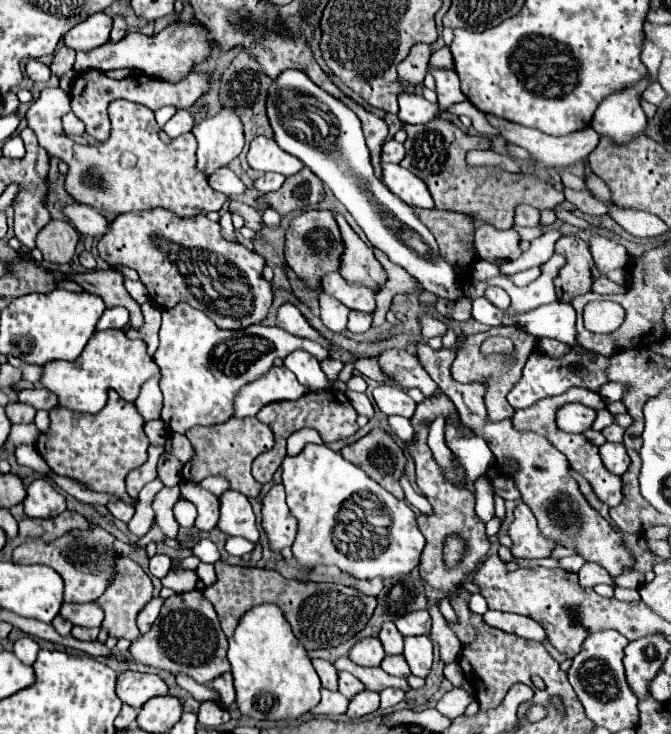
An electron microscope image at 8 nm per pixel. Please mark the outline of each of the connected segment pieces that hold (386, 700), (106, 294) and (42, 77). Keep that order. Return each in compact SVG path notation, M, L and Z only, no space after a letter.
M384 689L380 693L380 709L390 709L390 707L398 705L402 699L404 699L402 689Z
M94 269L94 271L86 271L86 273L74 273L74 275L68 275L68 279L76 281L86 291L100 295L106 305L126 307L130 311L130 325L132 327L142 325L144 317L142 317L140 305L130 295L126 295L122 275L118 275L114 269L106 269L106 271Z
M28 59L26 61L26 67L24 67L24 73L32 79L32 81L42 81L46 83L50 79L50 67L38 59Z

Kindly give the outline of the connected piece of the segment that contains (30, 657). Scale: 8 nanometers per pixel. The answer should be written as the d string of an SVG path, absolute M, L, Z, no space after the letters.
M22 637L14 643L14 653L18 655L18 659L22 659L22 663L26 665L32 665L36 661L36 655L38 655L40 647L38 643L32 639L32 637Z

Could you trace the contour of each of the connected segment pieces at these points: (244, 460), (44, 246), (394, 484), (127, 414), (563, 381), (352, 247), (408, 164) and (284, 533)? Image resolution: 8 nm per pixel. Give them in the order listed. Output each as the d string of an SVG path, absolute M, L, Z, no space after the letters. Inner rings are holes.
M232 417L228 421L224 421L222 425L210 425L210 427L192 427L186 437L192 441L196 455L192 457L190 463L184 465L182 469L182 479L192 481L192 483L200 483L202 479L210 477L210 475L226 475L230 479L230 487L234 491L240 491L242 495L246 495L248 499L254 499L260 495L262 485L250 473L252 461L274 447L274 433L268 425L260 423L256 417ZM198 455L202 461L198 461Z
M50 221L36 239L36 247L50 263L64 265L74 257L80 233L68 221Z
M372 429L356 443L342 447L340 455L350 463L356 463L362 471L366 471L366 475L370 475L370 479L374 479L394 497L404 499L400 477L406 467L406 455L384 429Z
M108 391L106 407L94 415L54 407L50 411L50 429L46 431L46 441L38 441L36 449L54 473L72 477L92 491L118 493L120 499L133 506L138 503L138 499L132 501L126 495L124 479L132 469L146 463L148 437L144 433L144 419L136 411L134 403L126 403L118 393Z
M568 351L566 355L554 359L548 355L530 355L530 359L526 361L526 367L522 371L520 381L514 385L514 389L510 389L508 393L508 403L514 409L524 409L530 407L532 403L544 399L544 397L554 397L554 395L562 395L572 387L580 387L580 389L588 389L592 393L600 393L600 387L604 383L608 383L606 377L606 369L608 369L608 357L606 355L598 355L592 351L586 353L578 353L578 351Z
M334 213L342 243L344 243L344 253L340 257L340 273L344 279L350 279L354 283L368 283L370 289L380 289L386 283L386 273L382 265L376 261L372 249L360 241L360 237L352 231L352 227L346 223L346 219L340 213Z
M436 117L426 125L404 125L404 129L408 131L408 139L404 143L406 157L400 165L426 183L432 199L436 201L436 209L470 213L496 229L510 229L514 225L516 205L526 203L538 209L552 209L566 199L564 193L534 175L512 175L490 165L470 167L466 163L466 153L472 149L490 149L490 139L484 135L468 135L452 121Z
M272 485L270 493L262 501L262 527L268 535L272 551L280 551L294 543L296 519L286 507L286 495L282 485Z

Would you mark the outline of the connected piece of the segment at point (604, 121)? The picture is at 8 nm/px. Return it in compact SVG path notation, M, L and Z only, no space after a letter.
M644 77L632 87L626 87L606 97L598 105L590 127L600 135L608 135L618 145L642 133L646 129L648 119L640 103L642 103L642 91L648 87L648 83L650 83L648 77Z

